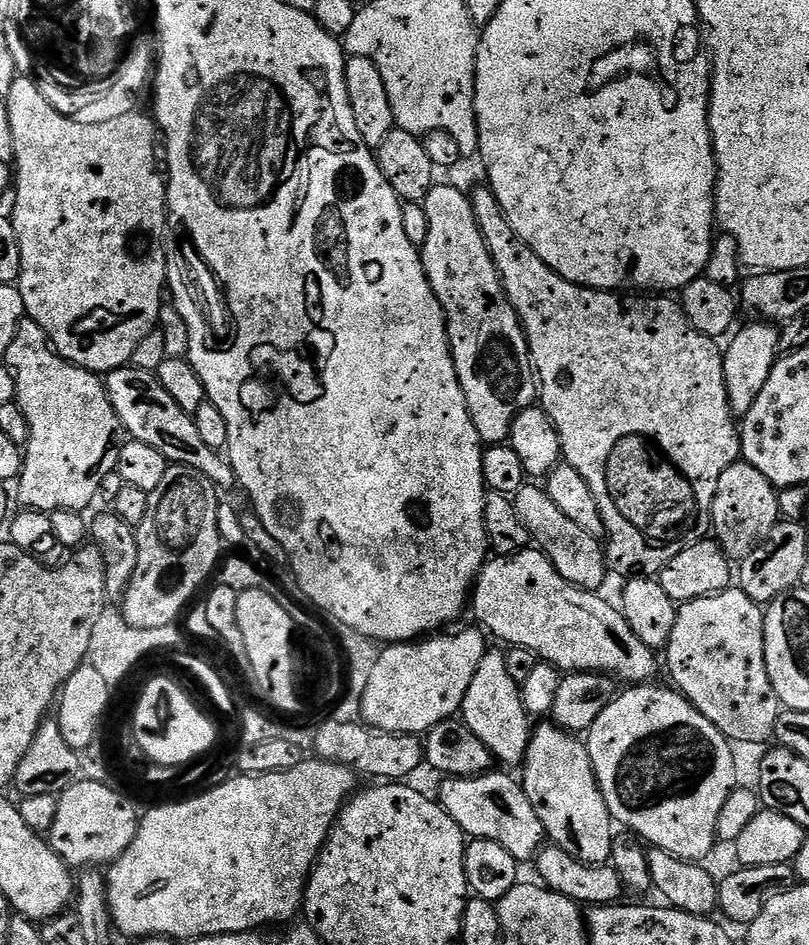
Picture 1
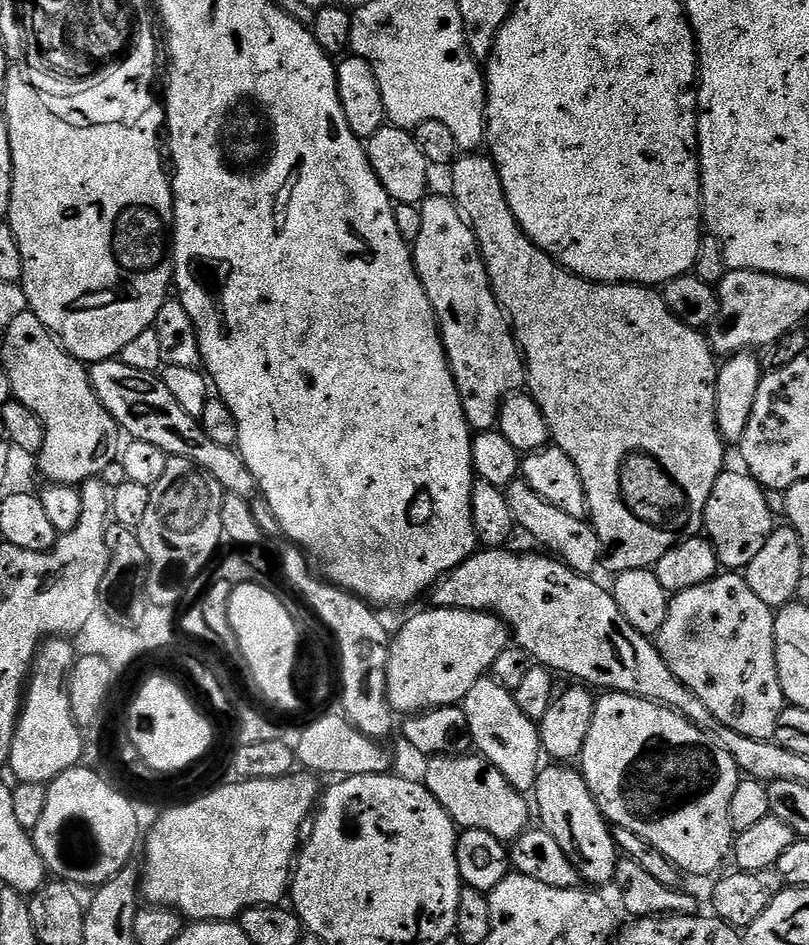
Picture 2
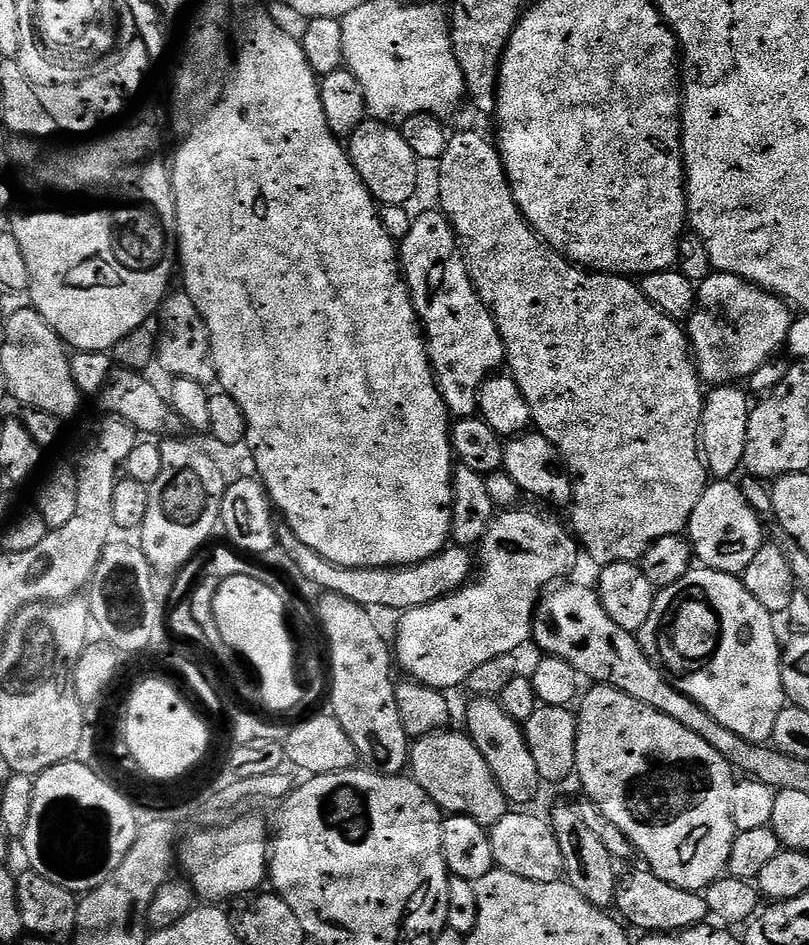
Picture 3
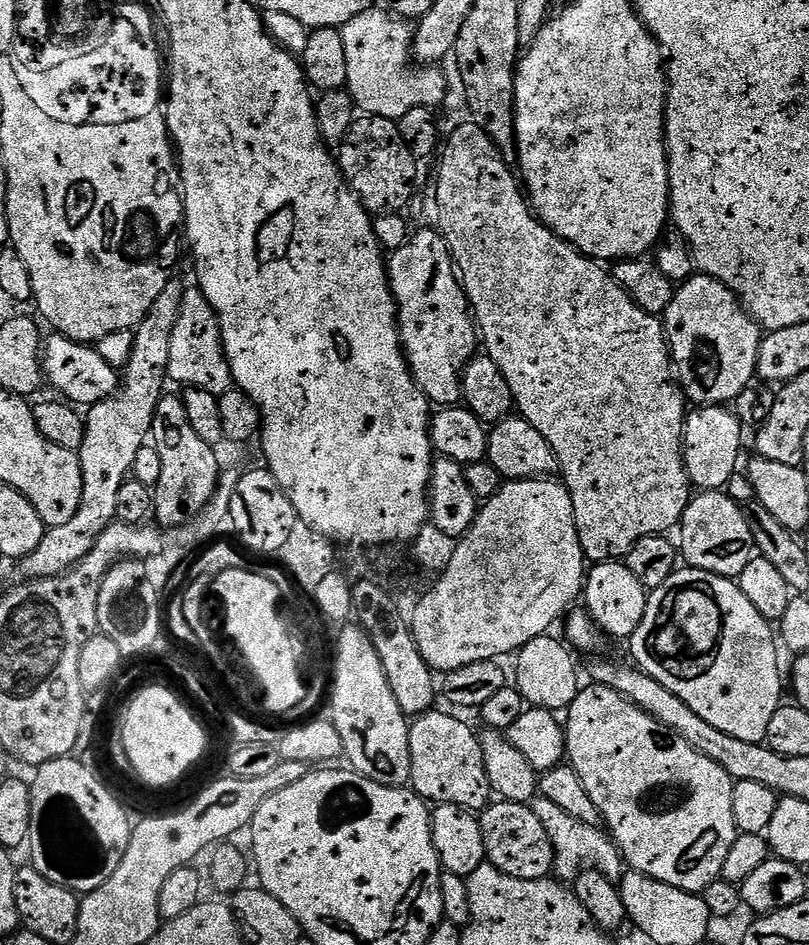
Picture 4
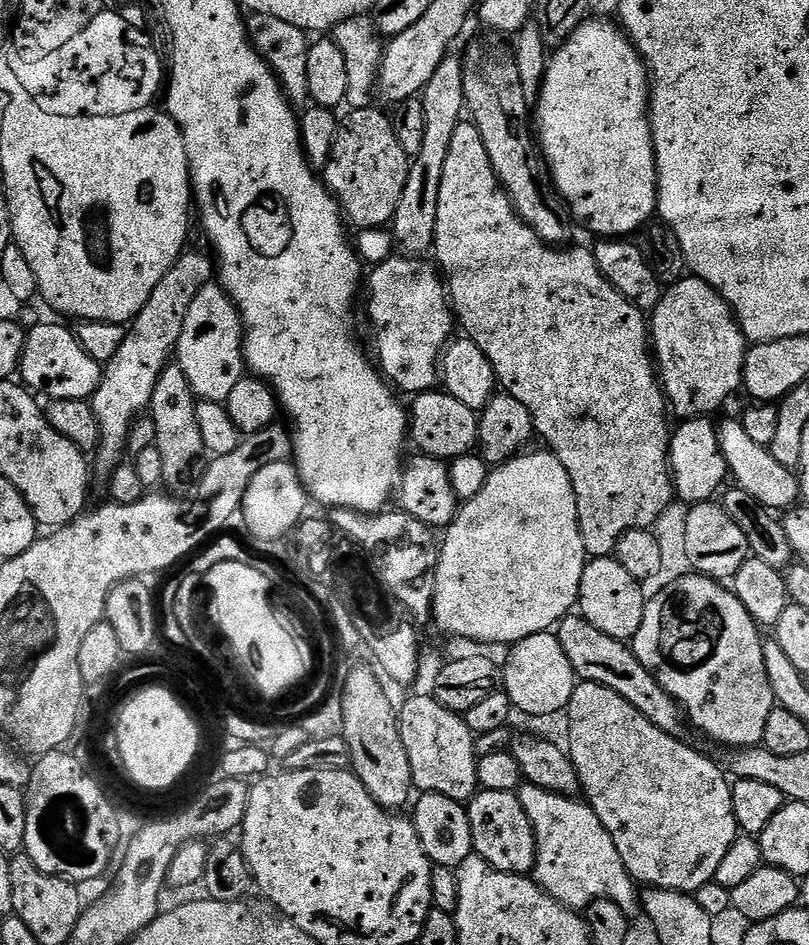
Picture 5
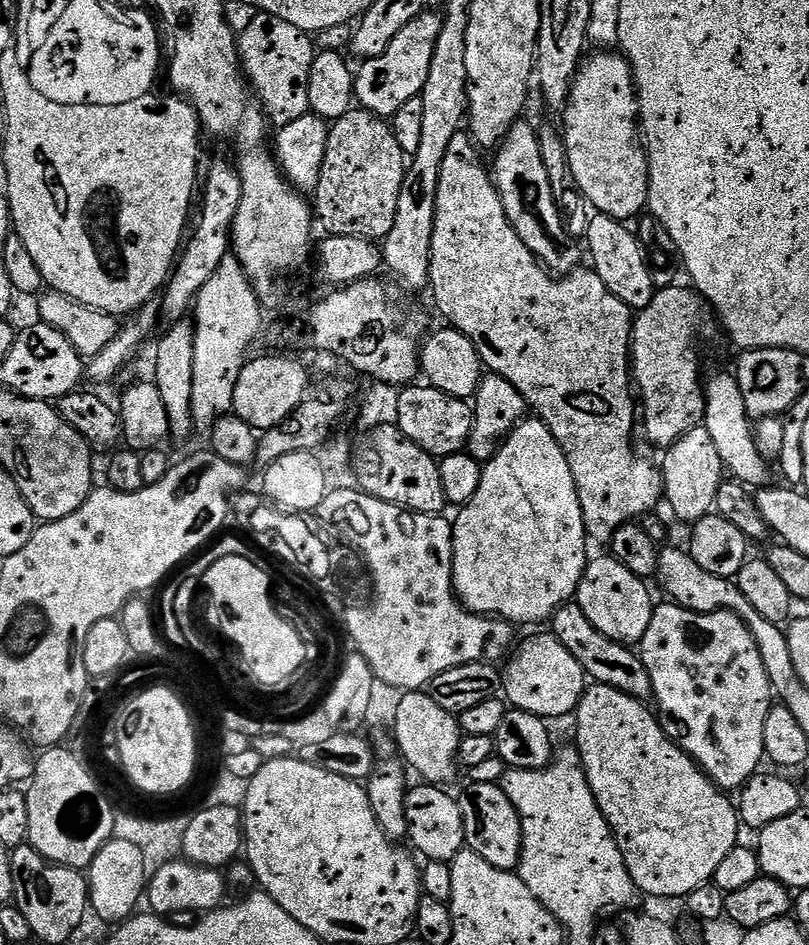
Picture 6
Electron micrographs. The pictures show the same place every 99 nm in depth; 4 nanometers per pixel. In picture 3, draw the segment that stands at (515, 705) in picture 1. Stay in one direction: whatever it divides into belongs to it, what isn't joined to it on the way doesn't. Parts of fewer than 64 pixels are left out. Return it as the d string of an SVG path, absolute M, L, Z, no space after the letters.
M473 697L466 710L466 732L482 751L487 765L495 774L495 780L506 794L509 803L514 806L528 806L538 794L542 781L525 741L523 727L502 710L497 699L491 697Z

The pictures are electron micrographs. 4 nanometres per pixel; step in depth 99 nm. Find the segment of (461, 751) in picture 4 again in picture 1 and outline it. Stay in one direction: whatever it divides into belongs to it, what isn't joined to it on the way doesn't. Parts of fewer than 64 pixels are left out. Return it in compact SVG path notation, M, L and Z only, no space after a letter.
M493 770L480 776L450 776L443 783L438 802L458 822L465 837L498 842L518 862L531 861L540 851L546 840L542 818L534 814L534 806L530 806L519 779L511 780L506 773Z

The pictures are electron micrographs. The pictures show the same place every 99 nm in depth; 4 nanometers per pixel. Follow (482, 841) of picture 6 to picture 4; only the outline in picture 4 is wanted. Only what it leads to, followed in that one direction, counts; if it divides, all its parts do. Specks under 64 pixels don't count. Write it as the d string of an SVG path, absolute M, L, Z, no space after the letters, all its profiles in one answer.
M501 799L489 804L479 813L479 818L482 838L486 842L487 863L510 878L547 880L553 875L556 867L554 846L550 842L550 834L546 834L546 826L542 826L542 818L534 814L532 807Z

